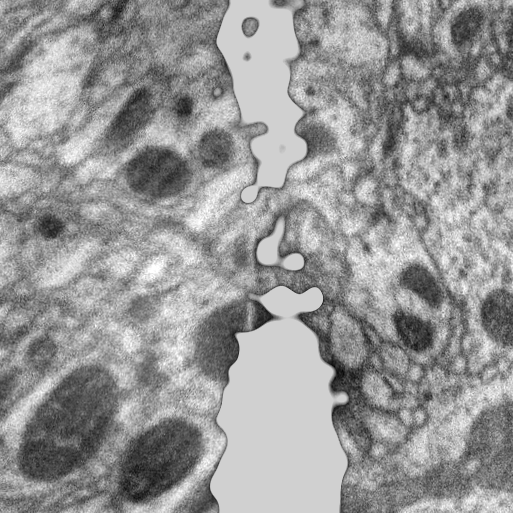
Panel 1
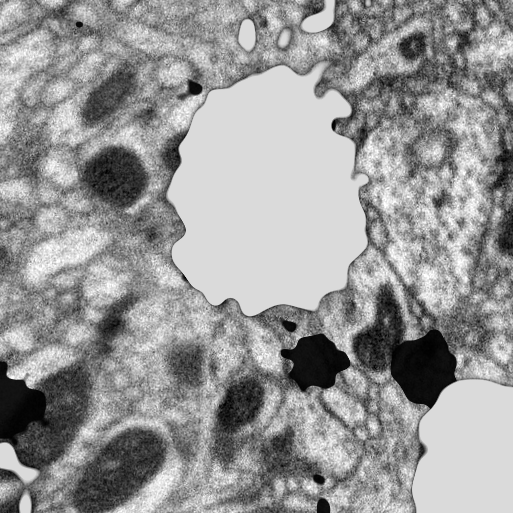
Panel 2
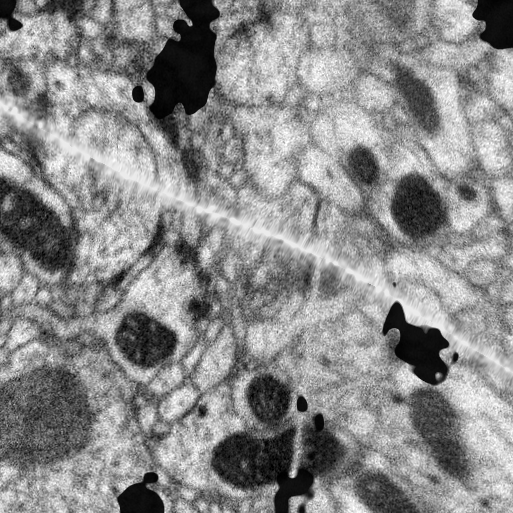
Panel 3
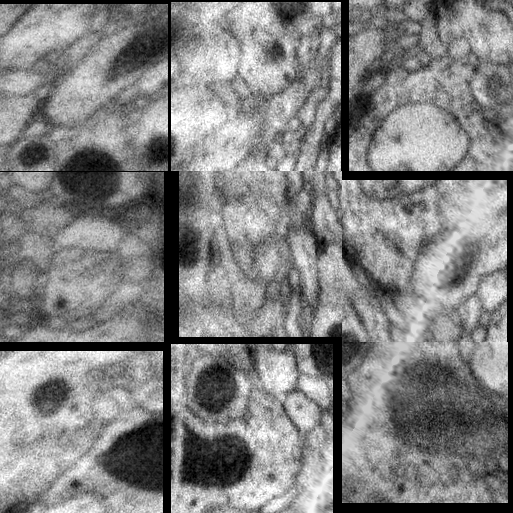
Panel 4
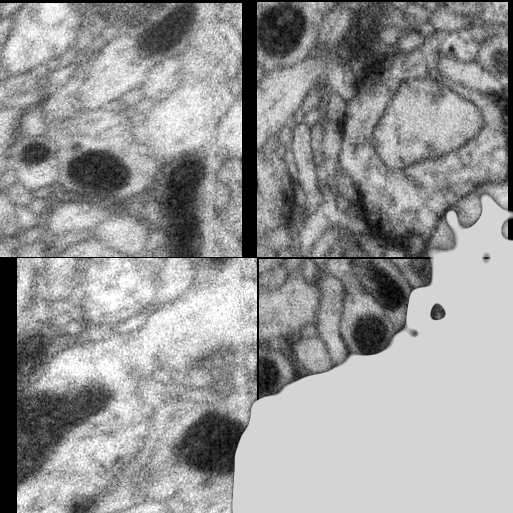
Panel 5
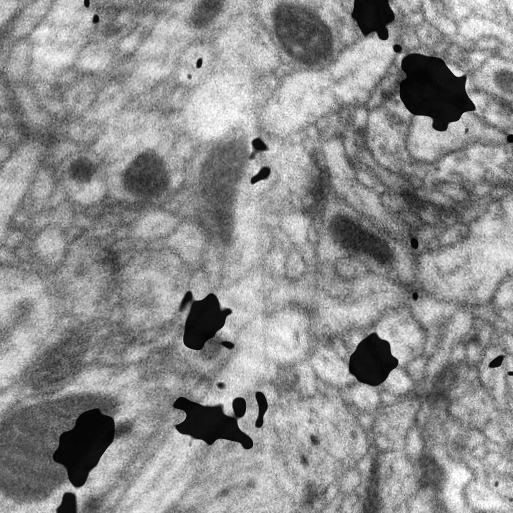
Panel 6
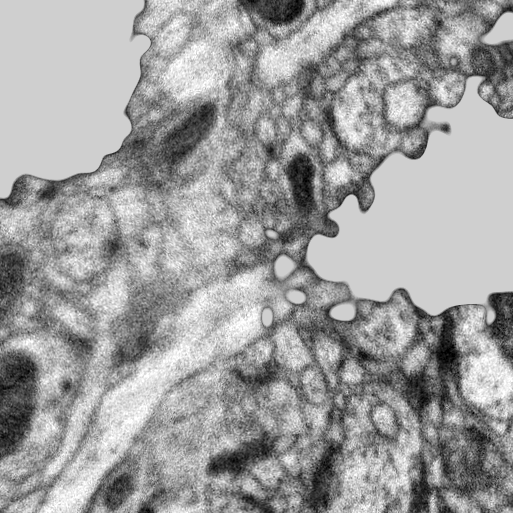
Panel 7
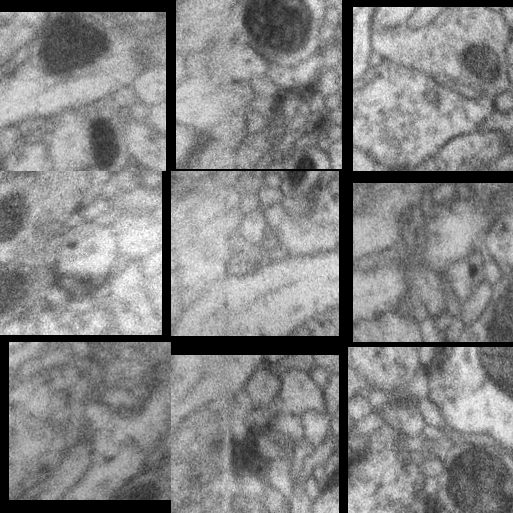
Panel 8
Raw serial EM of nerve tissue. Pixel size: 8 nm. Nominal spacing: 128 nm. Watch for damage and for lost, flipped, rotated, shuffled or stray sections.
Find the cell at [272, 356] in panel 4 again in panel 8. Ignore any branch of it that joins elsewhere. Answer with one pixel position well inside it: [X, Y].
[298, 394]

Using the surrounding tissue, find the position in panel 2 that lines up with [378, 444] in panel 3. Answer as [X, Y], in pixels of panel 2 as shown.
[123, 424]

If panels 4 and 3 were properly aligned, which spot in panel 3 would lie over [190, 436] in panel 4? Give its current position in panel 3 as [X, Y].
[287, 440]

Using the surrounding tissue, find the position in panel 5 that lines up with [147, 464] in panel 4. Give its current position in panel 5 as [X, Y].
[218, 453]

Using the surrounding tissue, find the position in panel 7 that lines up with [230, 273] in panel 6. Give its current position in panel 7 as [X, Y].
[180, 245]

